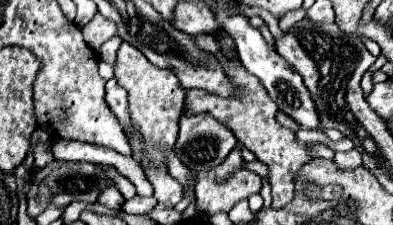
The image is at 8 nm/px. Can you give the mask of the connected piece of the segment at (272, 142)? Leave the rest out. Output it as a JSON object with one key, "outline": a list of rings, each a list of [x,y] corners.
{"outline":[[[199,34],[195,36],[197,44],[209,52],[213,52],[221,62],[223,68],[227,72],[227,76],[231,76],[231,80],[241,88],[239,96],[235,98],[219,98],[213,96],[205,90],[189,90],[185,96],[185,114],[199,114],[199,112],[211,112],[217,120],[221,120],[225,126],[229,126],[233,130],[233,134],[237,136],[237,140],[247,146],[247,150],[251,150],[261,162],[265,162],[269,166],[269,184],[271,184],[271,196],[273,196],[273,204],[271,208],[283,208],[293,200],[293,192],[295,192],[295,178],[297,172],[303,168],[303,164],[307,164],[309,160],[313,160],[311,156],[311,144],[299,144],[297,136],[293,130],[281,126],[275,118],[277,114],[277,104],[269,98],[269,94],[265,92],[263,84],[249,72],[245,72],[245,68],[239,62],[229,62],[221,56],[219,46],[215,42],[213,36],[209,34]]]}

